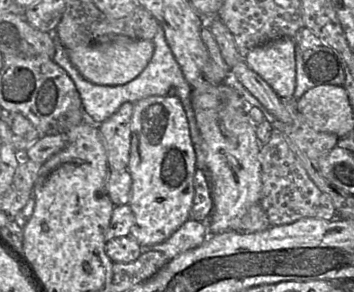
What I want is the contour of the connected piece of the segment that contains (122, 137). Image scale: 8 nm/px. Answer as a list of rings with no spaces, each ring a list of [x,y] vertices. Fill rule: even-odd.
[[[123,103],[113,115],[98,125],[98,132],[106,150],[109,171],[121,171],[127,168],[131,144],[130,122],[134,104]]]

